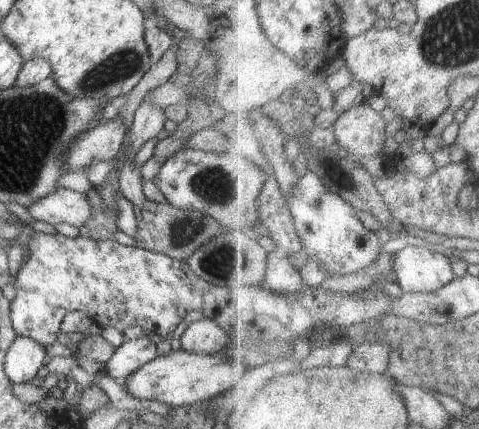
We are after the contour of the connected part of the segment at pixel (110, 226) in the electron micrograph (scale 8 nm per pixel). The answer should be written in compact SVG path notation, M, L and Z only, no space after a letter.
M90 188L90 192L84 194L84 198L88 198L90 202L92 216L90 220L86 220L86 224L79 227L79 236L86 236L90 240L108 240L108 232L114 236L116 214L106 208L97 188Z

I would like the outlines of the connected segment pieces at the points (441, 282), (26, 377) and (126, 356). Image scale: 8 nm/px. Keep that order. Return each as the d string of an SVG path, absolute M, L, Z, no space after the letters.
M421 241L409 242L396 252L395 268L405 292L436 292L459 277L448 255L430 250Z
M17 335L5 356L5 375L13 385L32 383L36 375L44 374L46 354L43 344Z
M147 336L129 340L115 349L112 358L106 363L104 374L122 385L130 374L157 356L156 344L150 342Z

